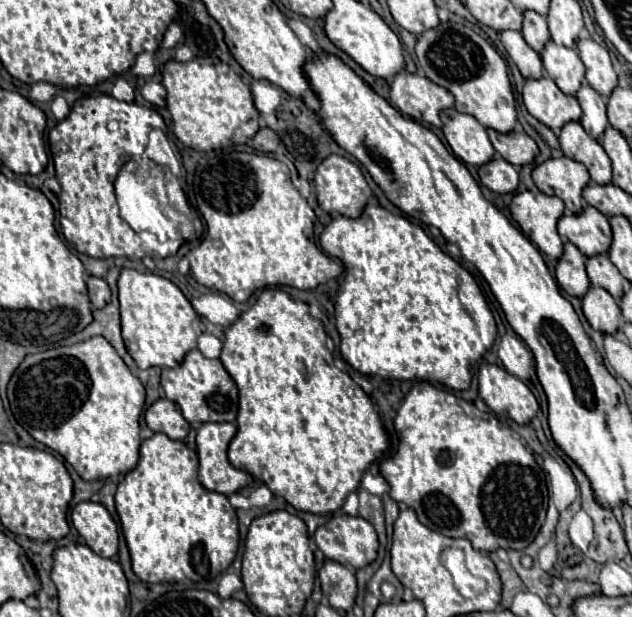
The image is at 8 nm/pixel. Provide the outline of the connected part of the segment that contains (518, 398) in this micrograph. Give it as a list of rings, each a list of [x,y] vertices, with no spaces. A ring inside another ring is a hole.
[[[480,364],[478,392],[494,414],[508,416],[518,424],[528,424],[538,412],[538,400],[528,386],[498,364]]]

